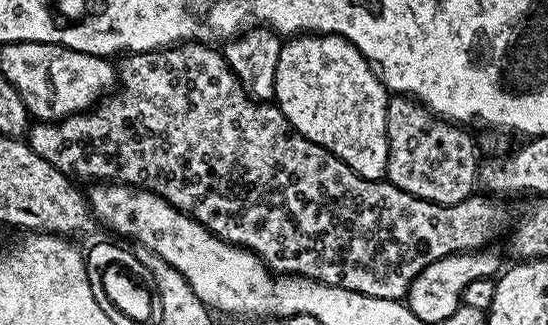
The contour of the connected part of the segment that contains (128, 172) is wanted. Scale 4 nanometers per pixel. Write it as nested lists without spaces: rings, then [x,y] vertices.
[[[197,41],[185,42],[165,50],[129,54],[120,62],[123,63],[118,63],[117,66],[118,89],[114,93],[104,97],[91,109],[78,114],[70,114],[69,117],[62,118],[59,122],[36,121],[29,130],[31,150],[37,152],[37,156],[49,160],[49,164],[53,164],[68,176],[80,174],[83,178],[91,178],[90,180],[114,180],[129,186],[140,186],[142,190],[148,190],[161,196],[166,202],[177,207],[179,211],[195,218],[207,230],[213,231],[219,238],[253,251],[274,273],[298,274],[304,278],[314,278],[316,282],[323,282],[327,286],[340,286],[374,298],[403,300],[406,299],[412,280],[422,270],[429,268],[429,264],[450,254],[466,254],[472,250],[484,249],[494,240],[495,234],[502,232],[503,225],[507,222],[507,206],[503,203],[506,201],[496,200],[491,196],[482,198],[482,193],[479,192],[461,200],[461,204],[442,206],[433,204],[429,200],[421,200],[417,196],[409,196],[409,192],[401,192],[401,188],[397,188],[386,180],[361,177],[357,172],[353,172],[353,168],[346,166],[333,152],[329,152],[321,144],[313,144],[308,138],[301,136],[301,132],[297,132],[297,128],[293,128],[293,124],[289,124],[289,120],[281,113],[278,105],[252,98],[237,80],[237,76],[229,68],[222,53],[214,45]]]

